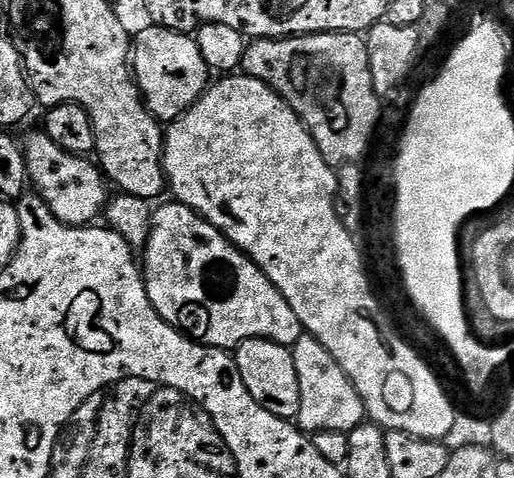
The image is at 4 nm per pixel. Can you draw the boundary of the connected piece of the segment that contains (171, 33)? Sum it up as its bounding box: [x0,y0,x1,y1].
[131,24,211,124]

